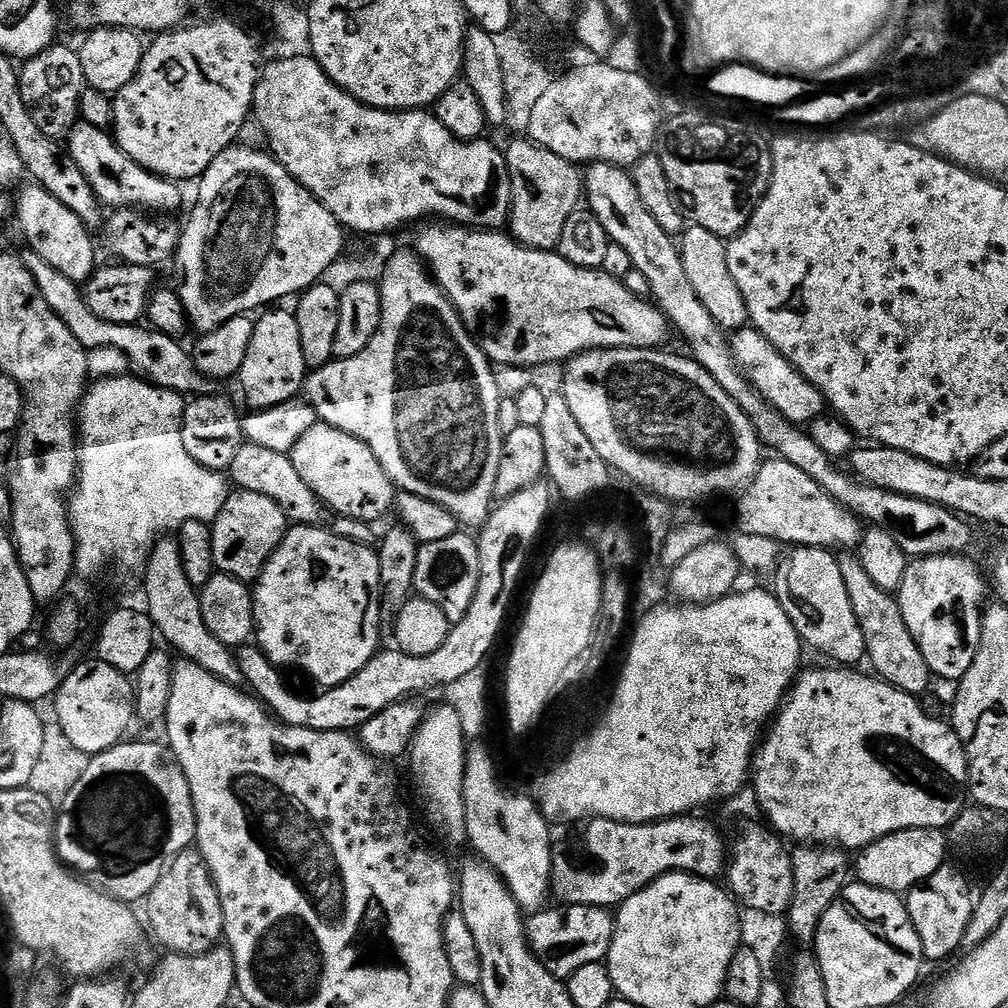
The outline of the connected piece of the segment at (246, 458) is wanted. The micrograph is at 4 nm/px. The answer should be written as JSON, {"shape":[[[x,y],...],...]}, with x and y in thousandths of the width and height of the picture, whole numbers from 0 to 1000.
{"shape":[[[245,438],[239,439],[234,449],[230,451],[228,476],[235,485],[244,488],[259,488],[272,494],[272,498],[280,502],[284,514],[291,521],[316,521],[320,517],[317,515],[323,511],[321,499],[315,494],[315,490],[312,490],[312,486],[308,486],[308,482],[304,482],[300,470],[292,466],[292,458],[286,448],[268,446]]]}

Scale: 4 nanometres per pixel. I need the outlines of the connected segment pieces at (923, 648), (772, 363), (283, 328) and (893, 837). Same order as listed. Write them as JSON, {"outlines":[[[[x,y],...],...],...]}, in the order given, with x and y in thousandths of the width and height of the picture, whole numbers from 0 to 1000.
{"outlines":[[[[930,550],[906,555],[897,566],[897,572],[887,591],[889,602],[895,609],[895,617],[899,617],[899,625],[903,625],[903,633],[911,641],[922,668],[926,672],[938,671],[944,677],[951,676],[961,661],[959,654],[952,655],[956,651],[956,622],[971,624],[973,608],[967,607],[967,603],[973,602],[972,594],[976,591],[976,575],[972,572],[967,558],[958,553],[956,550]]],[[[739,323],[724,337],[726,355],[731,365],[743,381],[778,414],[779,417],[798,423],[811,416],[819,405],[819,398],[813,387],[799,373],[792,369],[786,360],[749,325]]],[[[274,308],[263,309],[263,313],[253,318],[248,343],[236,370],[236,378],[250,403],[285,401],[293,389],[299,388],[304,376],[304,358],[294,314],[289,309],[270,309]]],[[[900,821],[894,825],[885,825],[862,837],[850,848],[853,849],[849,853],[852,876],[890,887],[900,886],[910,877],[923,872],[938,856],[937,839],[938,840],[938,830],[924,821]]]]}

